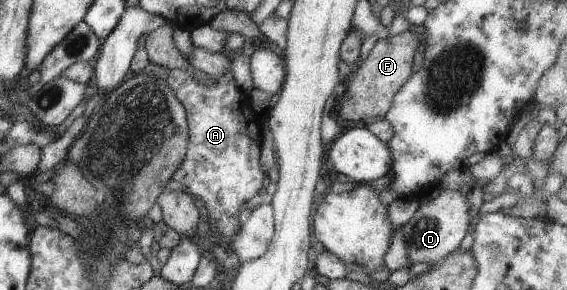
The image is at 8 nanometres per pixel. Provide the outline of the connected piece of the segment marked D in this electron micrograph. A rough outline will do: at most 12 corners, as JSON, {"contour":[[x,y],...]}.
{"contour":[[442,188],[400,227],[409,264],[433,265],[467,234],[465,191]]}

